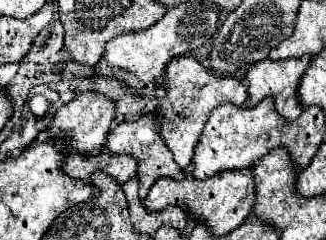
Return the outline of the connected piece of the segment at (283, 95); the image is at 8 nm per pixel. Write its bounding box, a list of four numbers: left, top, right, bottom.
[245,60,309,122]

